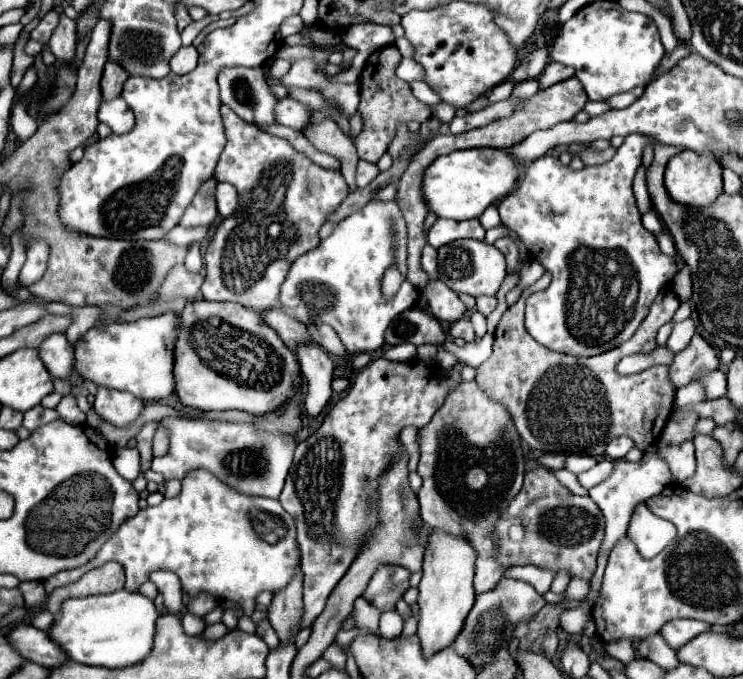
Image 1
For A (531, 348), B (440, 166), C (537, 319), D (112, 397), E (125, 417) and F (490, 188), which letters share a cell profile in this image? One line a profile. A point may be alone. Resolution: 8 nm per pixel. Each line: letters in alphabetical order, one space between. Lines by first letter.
A
B F
C
D E

